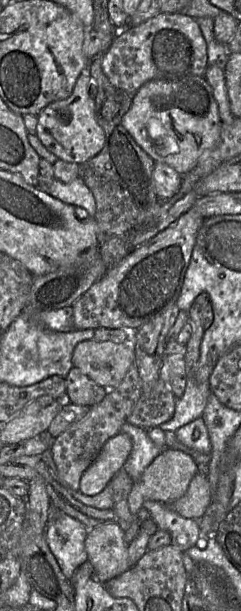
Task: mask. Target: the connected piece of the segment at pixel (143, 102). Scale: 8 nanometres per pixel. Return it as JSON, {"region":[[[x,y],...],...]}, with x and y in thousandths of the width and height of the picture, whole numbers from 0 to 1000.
{"region":[[[776,124],[734,133],[627,131],[585,141],[548,157],[544,175],[510,190],[506,205],[643,265],[685,267],[759,286],[809,273],[851,247],[905,237],[921,198],[880,144],[851,126]]]}

